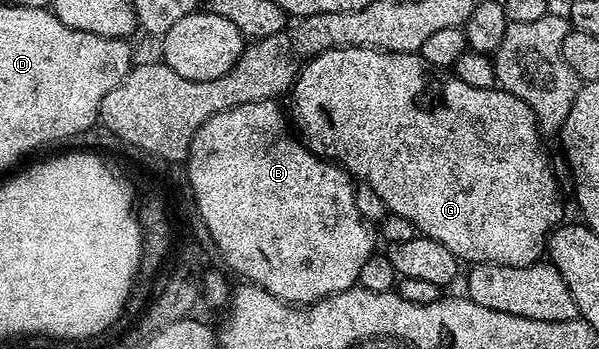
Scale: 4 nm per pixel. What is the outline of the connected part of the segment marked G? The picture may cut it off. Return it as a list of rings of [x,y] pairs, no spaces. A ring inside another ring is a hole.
[[[334,48],[328,52],[323,52],[320,56],[315,56],[307,63],[304,68],[299,71],[299,77],[295,80],[293,85],[293,97],[295,96],[295,116],[299,119],[298,131],[301,133],[302,139],[305,141],[308,148],[315,153],[316,156],[322,156],[336,164],[341,168],[346,168],[348,173],[356,181],[368,184],[372,190],[377,194],[377,198],[381,198],[381,202],[385,202],[388,213],[393,216],[400,216],[401,218],[409,218],[409,222],[413,222],[416,233],[420,236],[428,236],[437,242],[441,242],[441,246],[445,246],[445,250],[449,250],[460,262],[466,262],[468,265],[474,266],[477,264],[500,264],[501,266],[517,266],[524,268],[530,264],[540,263],[539,256],[548,251],[549,241],[553,229],[564,219],[563,216],[563,200],[564,197],[559,191],[557,182],[551,173],[551,165],[549,163],[549,156],[543,153],[543,144],[539,141],[541,138],[541,131],[538,122],[535,120],[534,112],[521,100],[509,92],[503,91],[499,86],[493,88],[486,88],[485,90],[477,90],[477,86],[468,86],[466,82],[461,82],[453,74],[443,74],[438,80],[436,69],[423,61],[423,57],[413,52],[381,52],[378,48]]]

